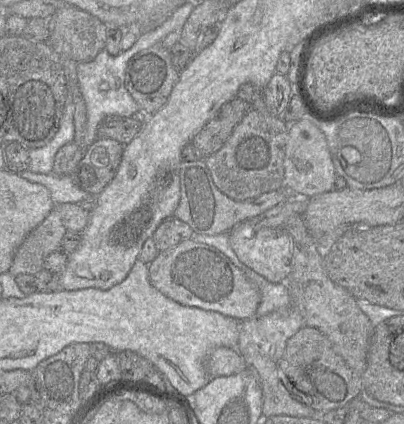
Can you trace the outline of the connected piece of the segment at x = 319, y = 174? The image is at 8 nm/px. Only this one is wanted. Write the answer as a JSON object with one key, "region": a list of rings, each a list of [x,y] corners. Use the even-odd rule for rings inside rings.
{"region":[[[308,117],[289,125],[283,167],[283,188],[292,192],[295,196],[306,196],[309,198],[332,191],[337,174],[327,140],[317,123]]]}

